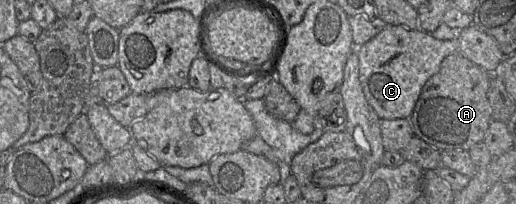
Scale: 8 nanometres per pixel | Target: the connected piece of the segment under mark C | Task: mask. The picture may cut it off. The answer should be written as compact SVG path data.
M386 25L375 37L356 48L359 59L359 80L367 102L381 120L409 119L425 83L435 75L450 54L459 51L457 38L438 40L421 29Z

